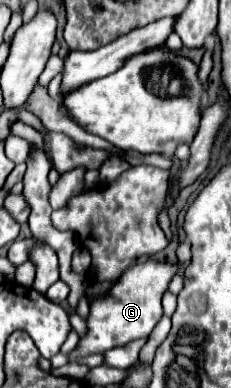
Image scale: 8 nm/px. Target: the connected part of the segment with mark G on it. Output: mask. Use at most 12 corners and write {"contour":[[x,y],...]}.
{"contour":[[134,264],[90,304],[68,362],[146,338],[174,264]]}

